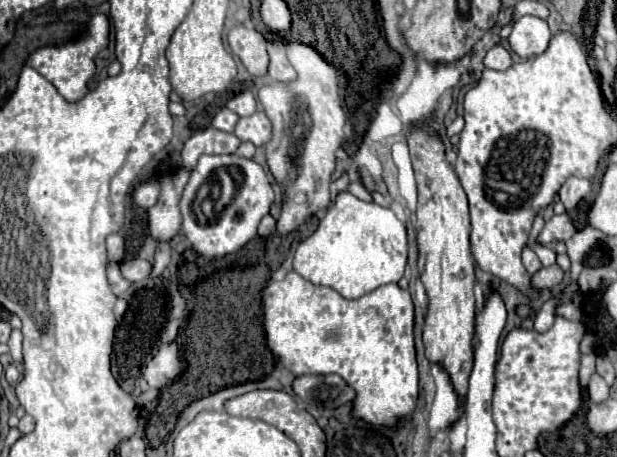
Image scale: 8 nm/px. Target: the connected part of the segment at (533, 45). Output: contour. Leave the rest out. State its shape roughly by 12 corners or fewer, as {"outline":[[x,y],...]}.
{"outline":[[521,16],[509,36],[521,58],[543,54],[551,40],[545,20]]}

